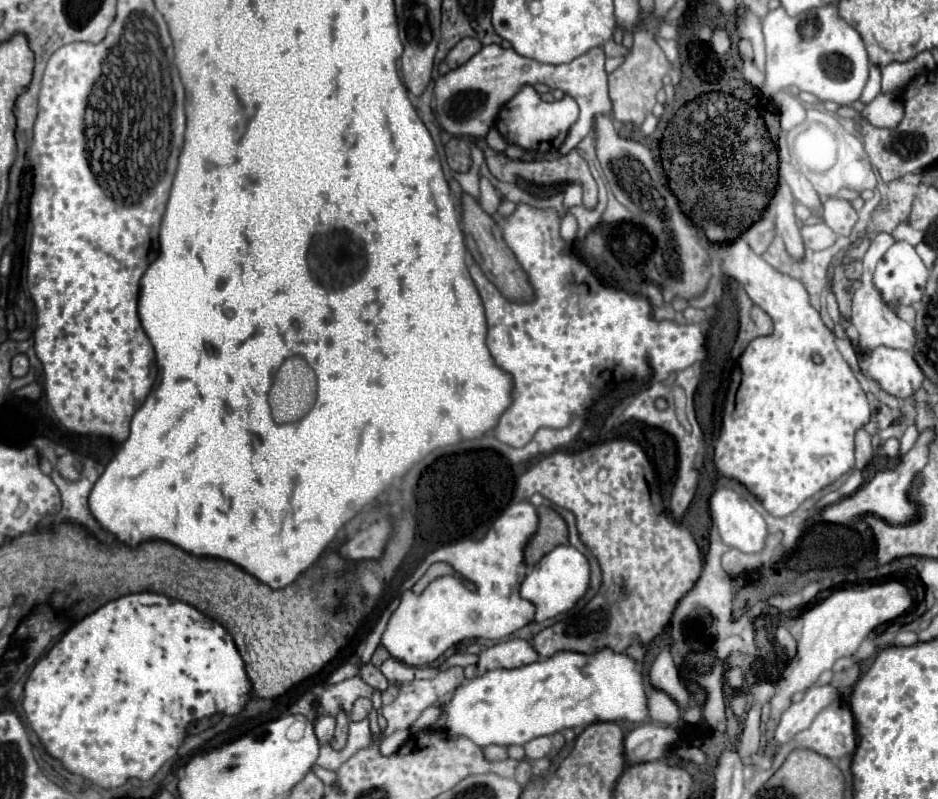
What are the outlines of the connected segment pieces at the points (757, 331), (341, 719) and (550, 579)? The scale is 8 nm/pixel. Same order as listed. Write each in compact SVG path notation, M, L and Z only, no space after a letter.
M744 290L738 292L738 306L740 306L740 330L738 330L738 338L732 346L732 358L738 360L738 356L744 352L746 344L762 334L770 334L772 332L772 320L766 312L762 312L762 308L758 308Z
M340 712L336 716L336 732L334 732L334 740L332 740L332 748L334 750L342 750L344 744L346 744L346 738L348 738L348 716L344 712Z
M564 544L554 550L550 550L534 568L526 574L522 586L520 586L520 596L530 600L536 606L534 620L542 622L546 618L554 618L566 610L570 610L588 590L590 582L590 566L588 560L582 552L578 552L574 546Z

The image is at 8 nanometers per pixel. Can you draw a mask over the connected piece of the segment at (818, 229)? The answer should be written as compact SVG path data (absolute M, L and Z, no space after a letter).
M820 222L812 226L802 226L802 238L810 250L826 250L838 240L838 234L830 230L824 222Z

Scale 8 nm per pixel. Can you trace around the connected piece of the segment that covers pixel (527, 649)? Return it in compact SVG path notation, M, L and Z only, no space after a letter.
M512 638L508 642L496 644L480 652L476 674L480 676L486 670L494 670L494 668L520 668L536 662L538 658L540 658L538 652L534 652L534 646L528 640Z

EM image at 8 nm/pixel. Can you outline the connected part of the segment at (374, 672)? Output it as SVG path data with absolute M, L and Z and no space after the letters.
M366 664L364 668L368 668L368 684L378 684L378 690L380 690L380 692L388 688L386 676L384 676L374 664Z

